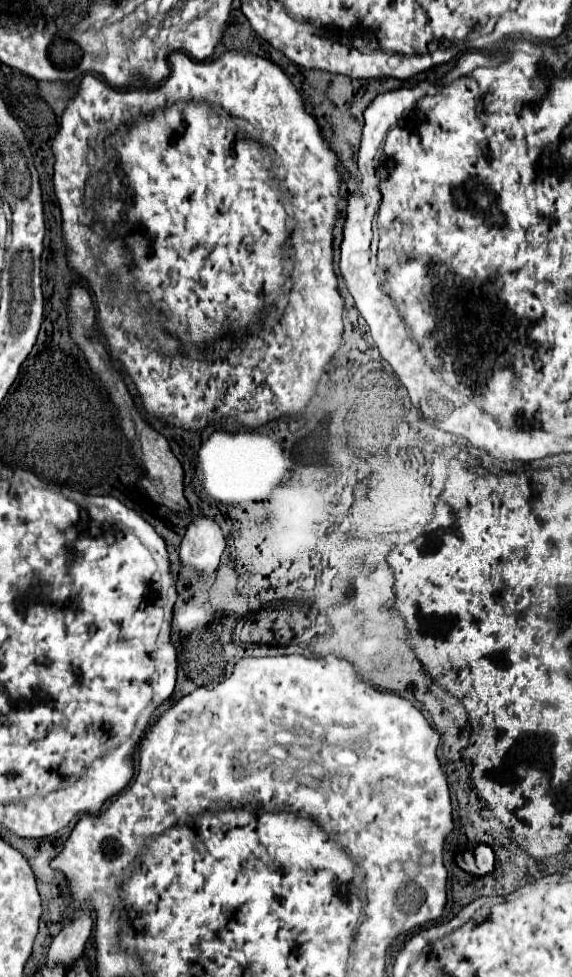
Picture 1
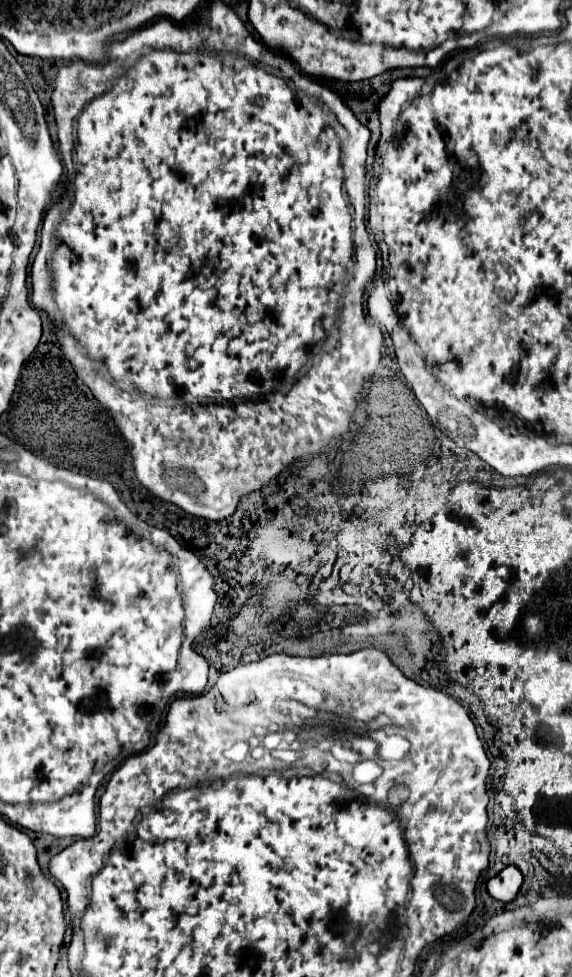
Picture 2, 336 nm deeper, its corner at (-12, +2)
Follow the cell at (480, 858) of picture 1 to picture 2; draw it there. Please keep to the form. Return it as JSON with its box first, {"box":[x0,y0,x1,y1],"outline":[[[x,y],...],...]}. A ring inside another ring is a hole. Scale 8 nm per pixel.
{"box":[488,865,522,903],"outline":[[[514,865],[504,867],[504,869],[498,873],[498,877],[488,883],[490,895],[492,895],[494,899],[502,901],[502,903],[510,903],[510,901],[516,897],[520,885],[522,885],[522,873],[520,873]]]}

